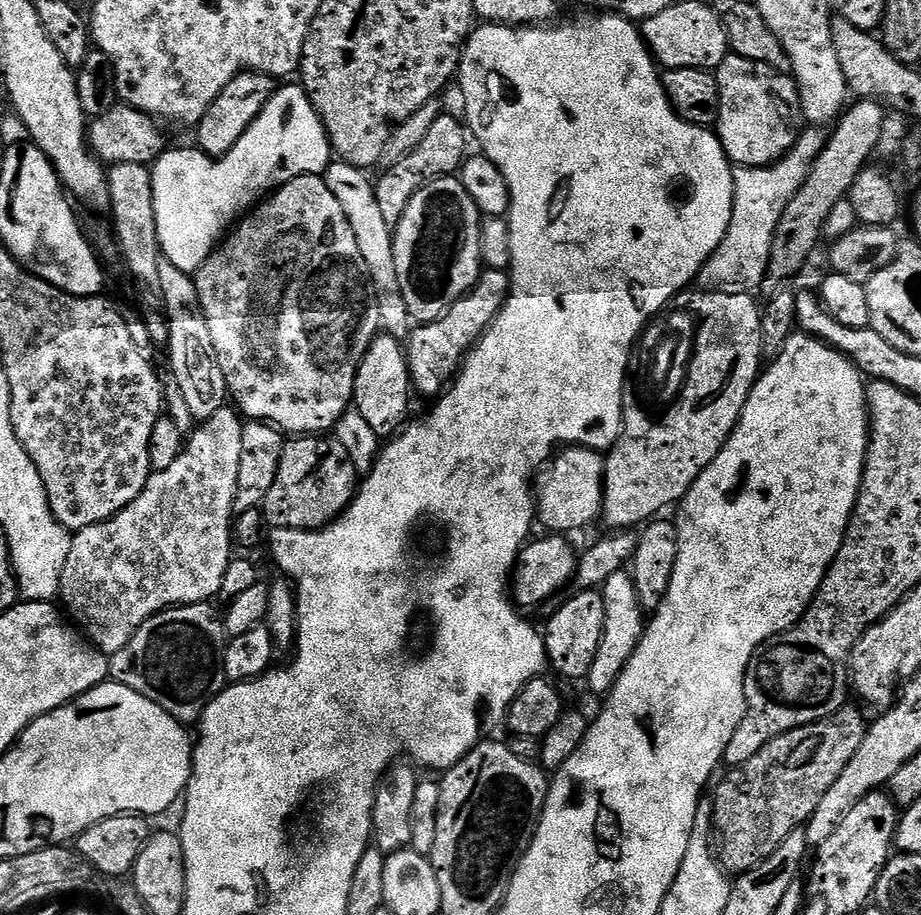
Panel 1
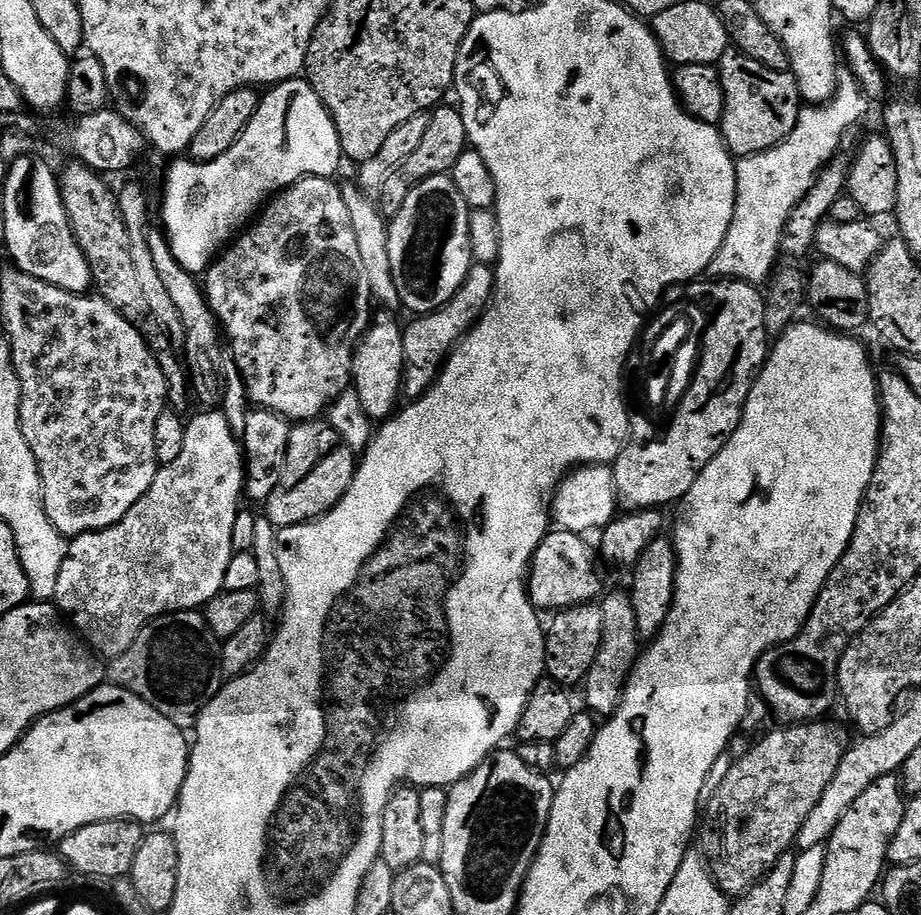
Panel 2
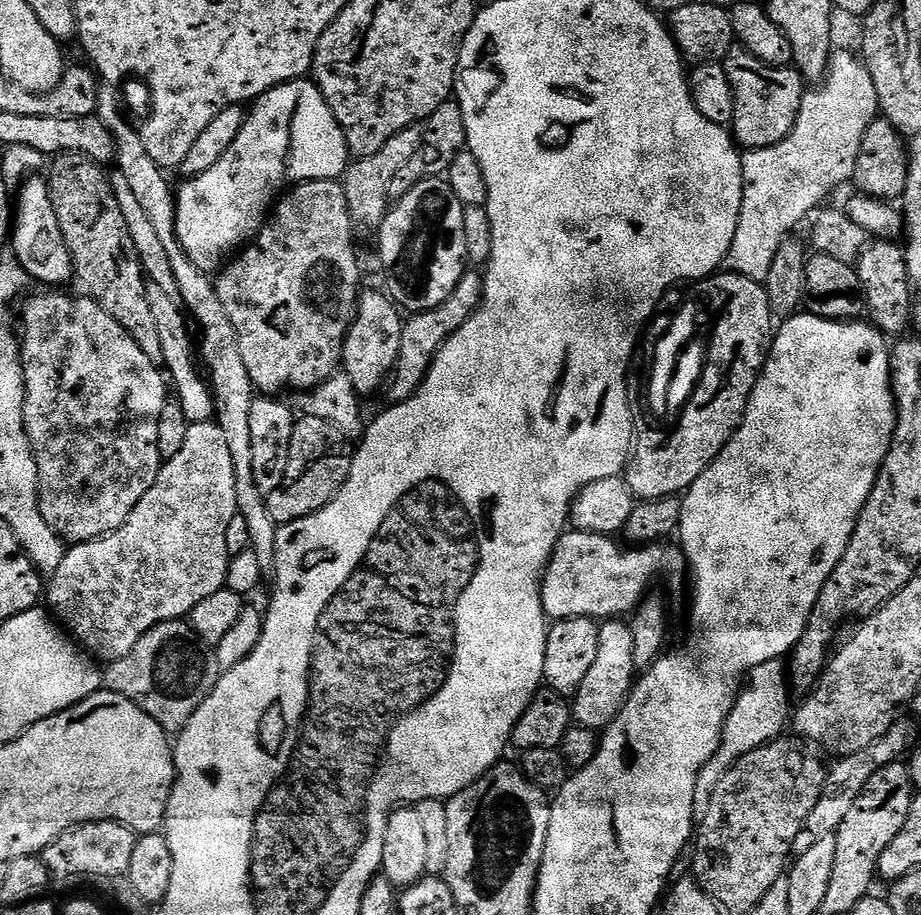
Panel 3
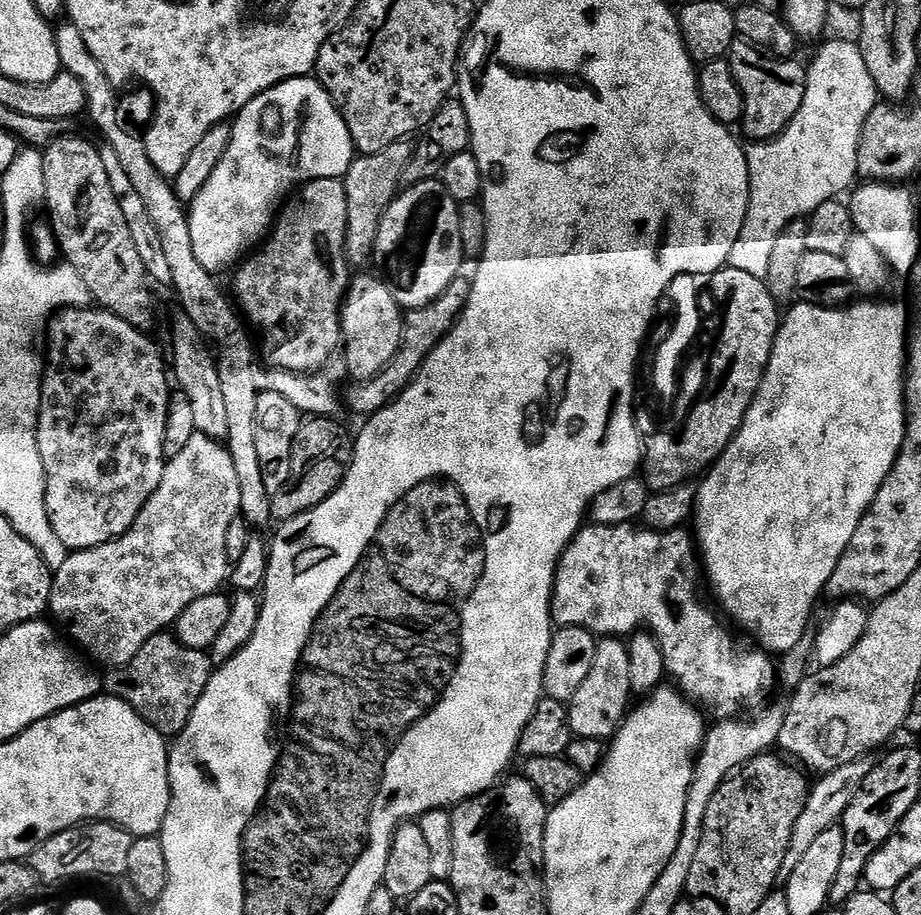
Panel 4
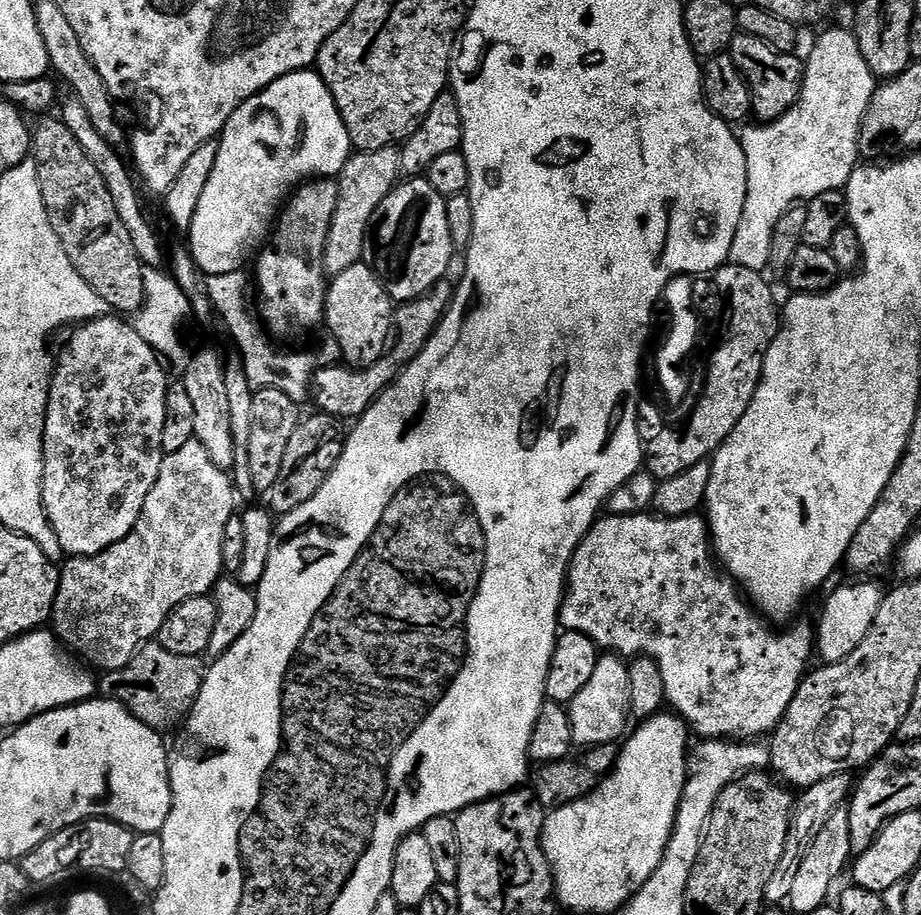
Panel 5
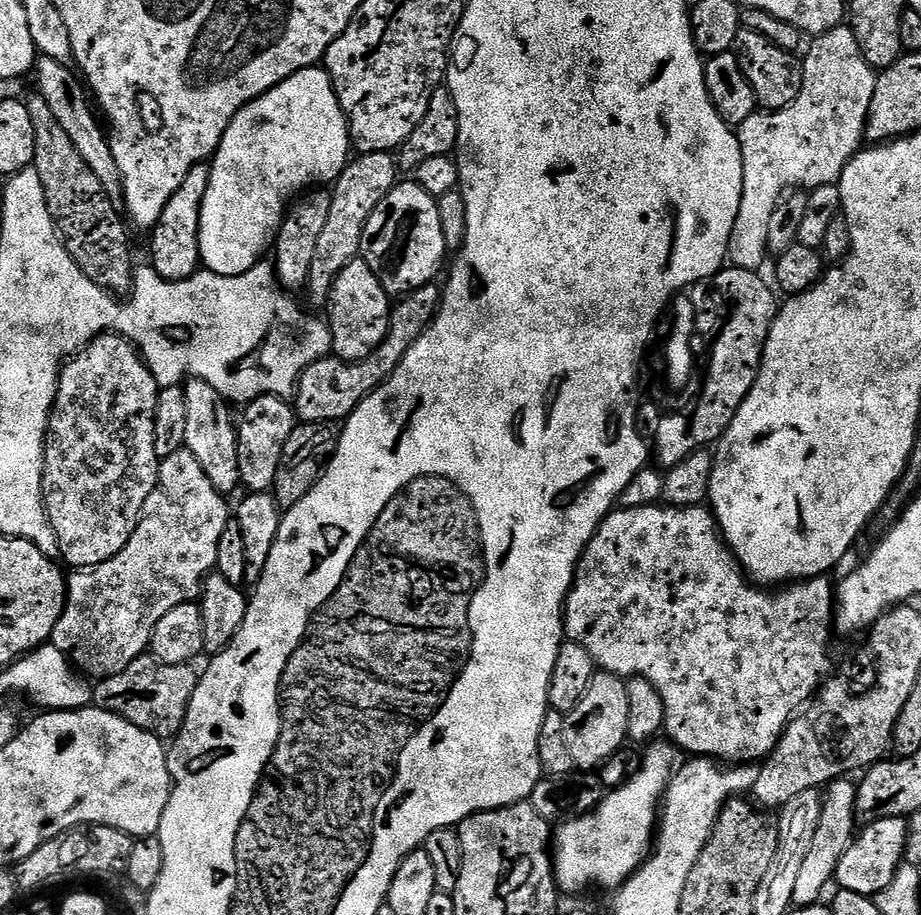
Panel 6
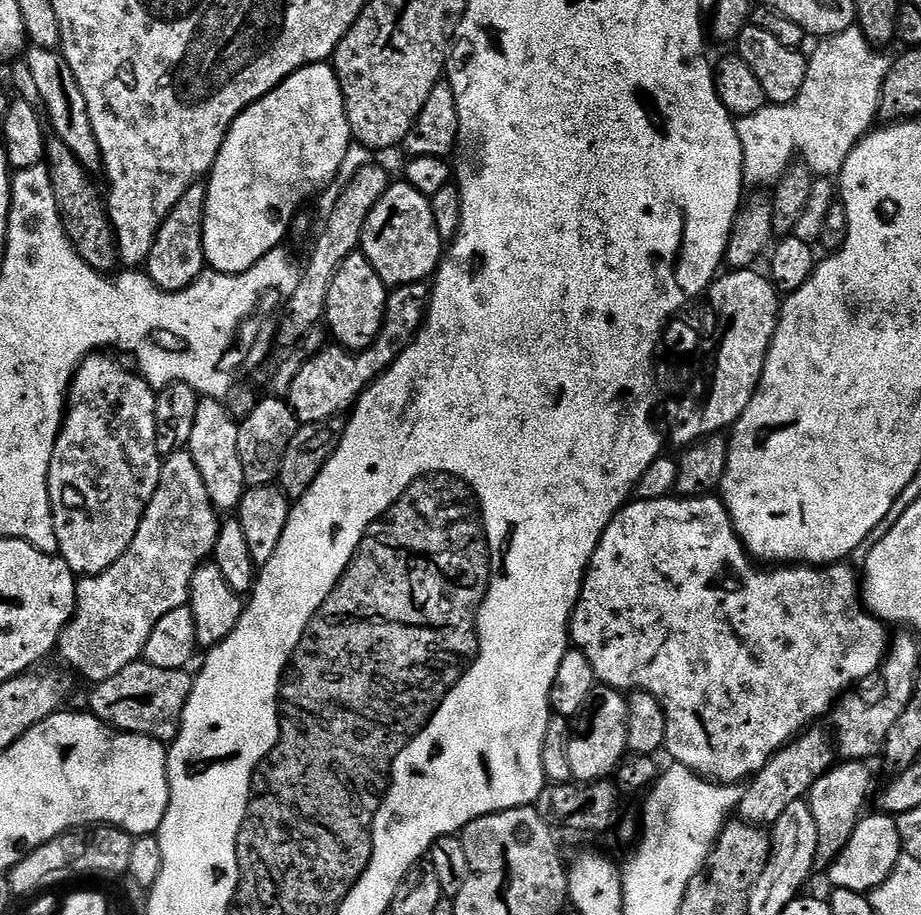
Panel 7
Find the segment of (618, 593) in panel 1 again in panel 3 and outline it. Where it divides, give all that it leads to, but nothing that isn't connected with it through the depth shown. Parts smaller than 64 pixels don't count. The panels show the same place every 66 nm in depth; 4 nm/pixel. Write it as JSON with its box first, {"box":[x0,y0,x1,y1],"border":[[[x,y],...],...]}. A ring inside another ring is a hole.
{"box":[571,618,638,730],"border":[[[620,618],[605,620],[600,624],[598,634],[598,655],[594,666],[586,674],[582,686],[578,686],[571,701],[572,718],[579,727],[603,730],[624,708],[632,686],[637,679],[638,670],[634,666],[634,634],[631,623]]]}

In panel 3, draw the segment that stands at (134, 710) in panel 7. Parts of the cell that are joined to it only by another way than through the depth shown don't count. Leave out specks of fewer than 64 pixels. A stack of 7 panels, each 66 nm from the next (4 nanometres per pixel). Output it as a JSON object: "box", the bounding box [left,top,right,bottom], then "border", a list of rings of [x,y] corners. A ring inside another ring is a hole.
{"box":[103,619,222,734],"border":[[[187,619],[167,620],[155,624],[142,638],[138,638],[138,646],[126,654],[126,658],[111,661],[103,669],[104,688],[114,694],[122,694],[122,698],[130,698],[130,702],[137,704],[143,712],[150,714],[154,722],[158,722],[169,734],[179,734],[183,728],[196,719],[198,706],[206,702],[206,698],[220,681],[222,670],[218,666],[218,658],[213,649],[204,643],[202,638],[192,629]]]}

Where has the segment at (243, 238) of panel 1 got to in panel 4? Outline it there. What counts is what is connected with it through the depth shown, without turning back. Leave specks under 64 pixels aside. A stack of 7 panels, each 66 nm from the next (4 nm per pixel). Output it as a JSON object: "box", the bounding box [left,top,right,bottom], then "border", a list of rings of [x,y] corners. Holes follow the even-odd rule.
{"box":[235,179,350,373],"border":[[[343,179],[310,180],[283,205],[259,251],[249,255],[235,269],[235,303],[243,319],[260,331],[258,352],[261,357],[264,355],[263,363],[269,369],[317,373],[341,351],[340,306],[350,283],[350,265],[344,256],[345,242],[346,186]]]}

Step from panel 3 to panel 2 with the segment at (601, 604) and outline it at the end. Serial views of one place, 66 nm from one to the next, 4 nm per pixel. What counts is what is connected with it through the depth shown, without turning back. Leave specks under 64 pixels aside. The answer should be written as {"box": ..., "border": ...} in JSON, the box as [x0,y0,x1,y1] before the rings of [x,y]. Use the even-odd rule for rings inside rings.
{"box":[528,530,605,614],"border":[[[552,530],[540,543],[528,570],[528,597],[541,613],[555,614],[561,608],[575,608],[578,604],[590,604],[601,599],[605,588],[600,568],[596,565],[598,552],[584,540],[587,539],[578,532]]]}

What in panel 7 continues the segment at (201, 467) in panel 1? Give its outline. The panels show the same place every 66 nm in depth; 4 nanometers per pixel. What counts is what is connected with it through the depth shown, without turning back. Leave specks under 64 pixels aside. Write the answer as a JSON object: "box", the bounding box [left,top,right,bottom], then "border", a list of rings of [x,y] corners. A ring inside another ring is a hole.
{"box":[58,450,222,685],"border":[[[181,450],[174,453],[173,456],[167,457],[160,466],[158,490],[154,490],[154,498],[150,498],[150,502],[144,511],[142,522],[138,526],[138,534],[134,534],[134,542],[130,542],[126,554],[122,554],[122,558],[118,558],[118,562],[114,562],[114,566],[110,566],[102,574],[98,574],[97,576],[85,576],[77,583],[76,609],[72,615],[72,621],[66,625],[60,635],[58,656],[61,656],[66,663],[73,664],[86,679],[92,680],[91,683],[93,685],[101,684],[106,678],[118,674],[118,670],[126,670],[126,666],[137,663],[144,655],[144,643],[150,634],[150,630],[154,630],[154,626],[158,622],[162,622],[162,618],[166,618],[166,614],[170,614],[170,610],[178,610],[187,605],[192,575],[196,573],[196,569],[199,568],[201,564],[205,563],[205,561],[213,555],[216,539],[220,533],[221,523],[222,520],[217,513],[216,507],[213,506],[210,502],[210,498],[206,494],[206,486],[202,482],[201,475],[198,474],[198,468],[194,466],[192,453],[187,450]]]}

